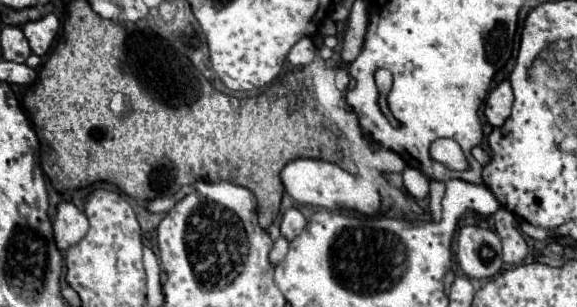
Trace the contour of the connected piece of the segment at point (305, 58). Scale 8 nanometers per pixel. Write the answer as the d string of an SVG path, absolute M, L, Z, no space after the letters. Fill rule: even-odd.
M303 37L289 51L289 61L291 61L291 65L309 65L313 61L313 55L315 55L313 41L309 37Z

